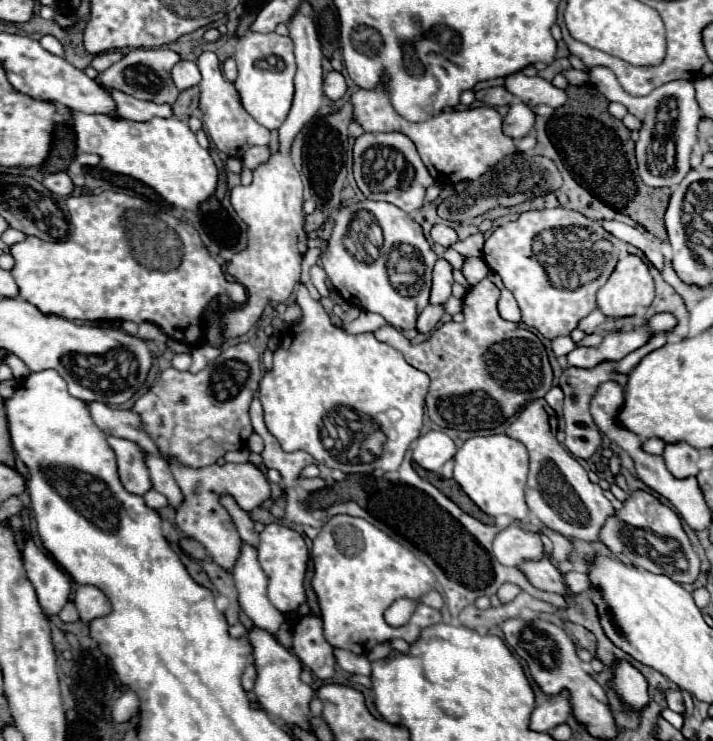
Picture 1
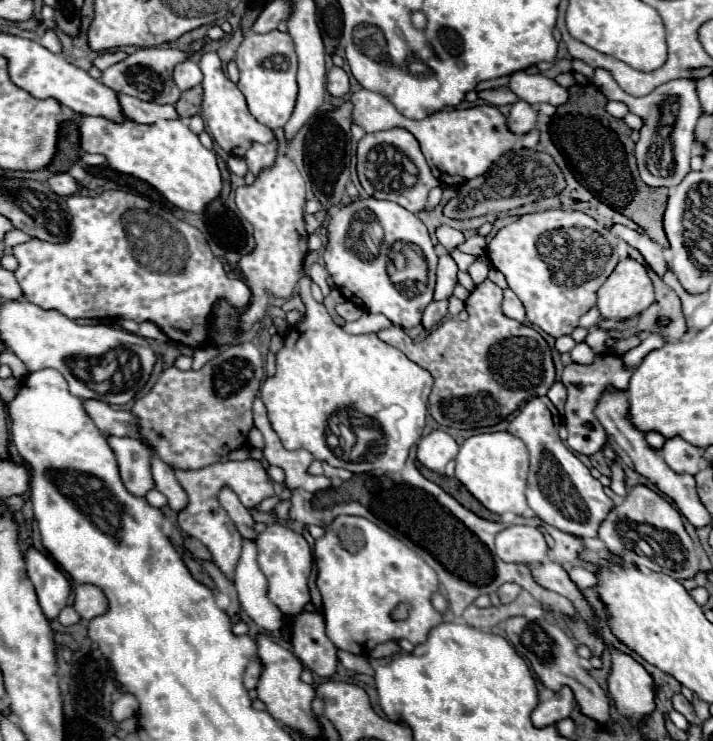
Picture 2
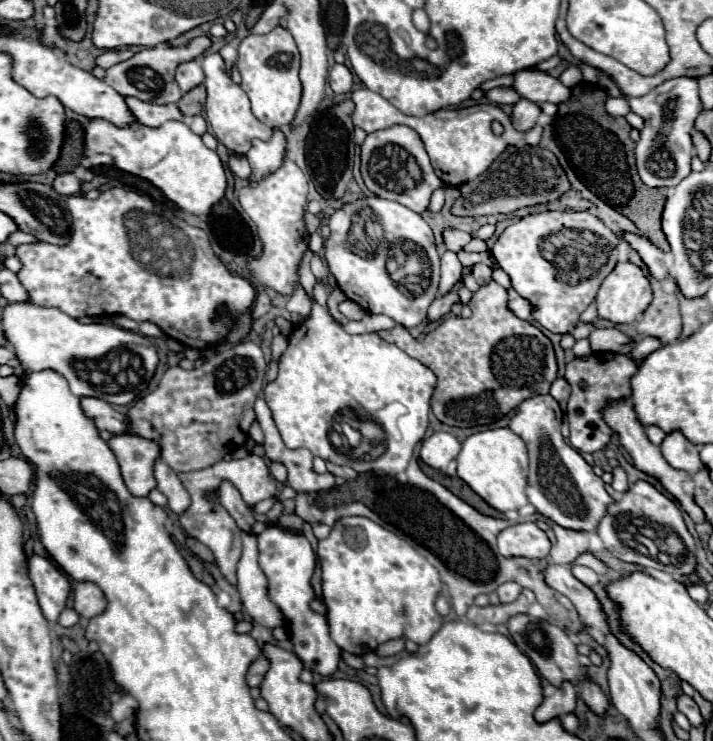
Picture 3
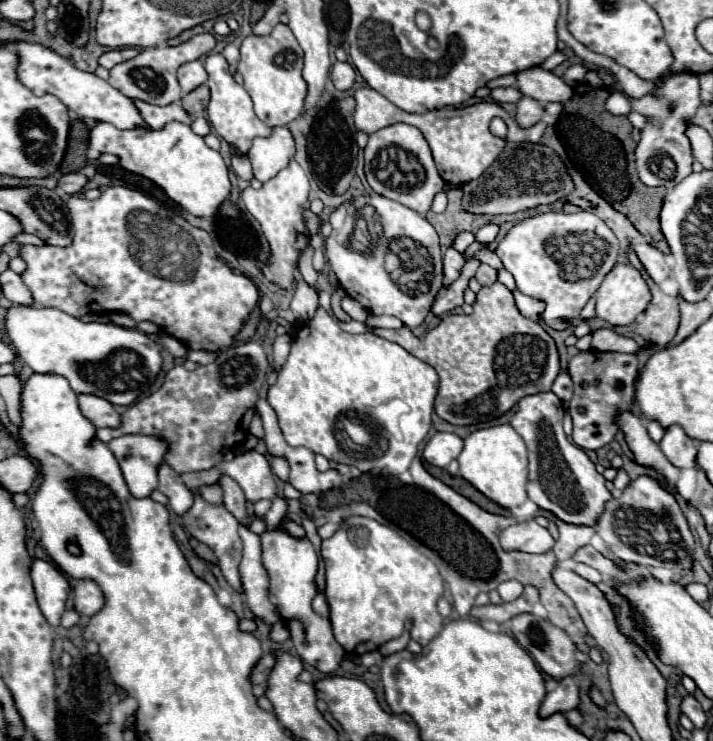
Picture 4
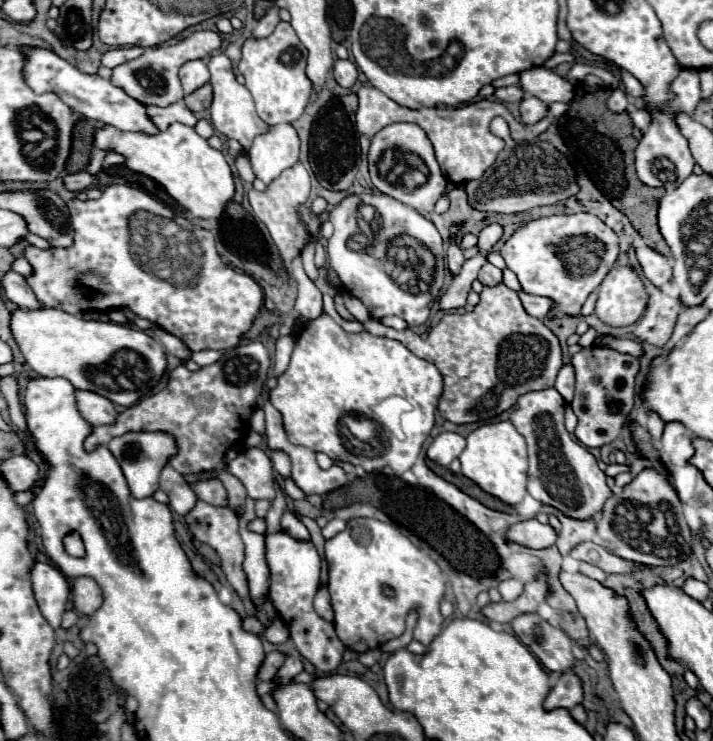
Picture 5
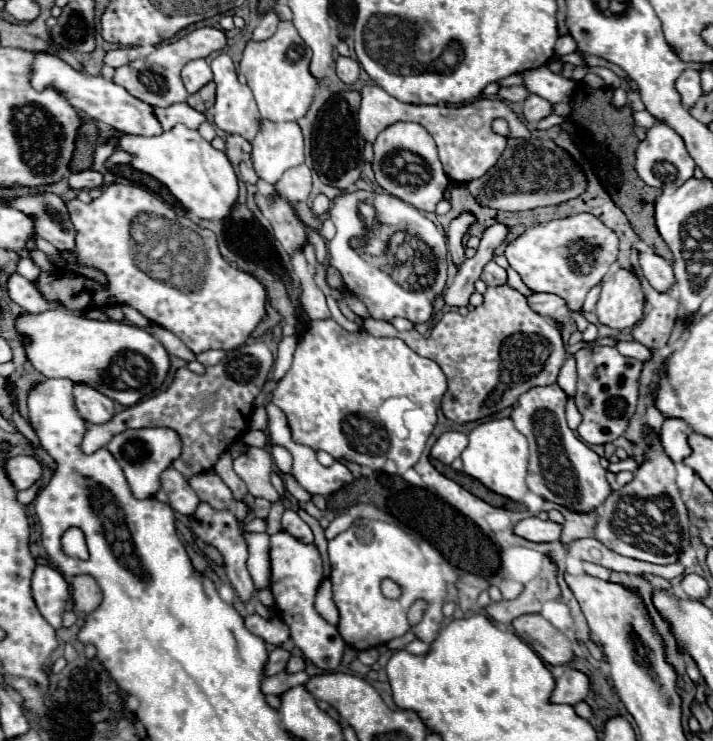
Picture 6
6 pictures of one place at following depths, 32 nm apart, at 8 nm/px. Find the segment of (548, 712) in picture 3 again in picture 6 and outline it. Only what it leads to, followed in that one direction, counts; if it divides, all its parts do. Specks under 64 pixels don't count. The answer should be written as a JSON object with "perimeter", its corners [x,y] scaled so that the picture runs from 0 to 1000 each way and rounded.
{"perimeter":[[[794,901],[791,910],[785,912],[785,918],[780,920],[780,928],[771,939],[774,950],[797,950],[805,953],[813,945],[822,942],[825,937],[825,912],[805,904],[805,901]]]}

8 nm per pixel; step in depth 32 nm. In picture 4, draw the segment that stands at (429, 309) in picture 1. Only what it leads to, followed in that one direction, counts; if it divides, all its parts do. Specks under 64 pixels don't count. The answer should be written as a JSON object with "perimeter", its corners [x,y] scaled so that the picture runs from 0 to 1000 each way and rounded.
{"perimeter":[[[670,351],[654,354],[654,359],[648,362],[645,375],[642,375],[642,378],[628,389],[628,391],[614,394],[614,399],[612,399],[609,410],[606,410],[606,418],[603,418],[609,426],[620,426],[620,424],[637,418],[640,413],[648,413],[648,410],[651,410],[648,397],[651,397],[651,391],[656,389],[656,378],[665,372],[665,367],[668,367],[670,359],[673,359]]]}

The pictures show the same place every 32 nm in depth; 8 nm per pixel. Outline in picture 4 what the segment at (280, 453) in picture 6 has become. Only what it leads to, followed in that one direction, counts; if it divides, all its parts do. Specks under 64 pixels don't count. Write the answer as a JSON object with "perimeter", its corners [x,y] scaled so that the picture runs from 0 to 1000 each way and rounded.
{"perimeter":[[[379,618],[379,632],[393,648],[404,648],[404,623],[398,618]]]}

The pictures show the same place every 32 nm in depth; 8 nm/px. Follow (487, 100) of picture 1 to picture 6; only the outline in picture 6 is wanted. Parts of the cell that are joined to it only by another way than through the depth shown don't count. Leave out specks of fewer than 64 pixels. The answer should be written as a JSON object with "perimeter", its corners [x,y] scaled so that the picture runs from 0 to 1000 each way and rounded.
{"perimeter":[[[712,116],[712,119],[701,119],[698,130],[710,138],[735,138],[741,124],[735,116]]]}

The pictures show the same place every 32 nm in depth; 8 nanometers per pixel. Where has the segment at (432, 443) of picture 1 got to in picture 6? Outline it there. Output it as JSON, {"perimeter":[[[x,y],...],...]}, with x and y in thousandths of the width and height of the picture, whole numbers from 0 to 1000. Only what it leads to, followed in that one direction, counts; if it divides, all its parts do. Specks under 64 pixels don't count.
{"perimeter":[[[623,583],[609,602],[603,605],[603,615],[617,621],[620,626],[634,626],[648,607],[656,602],[656,588],[648,583]]]}

